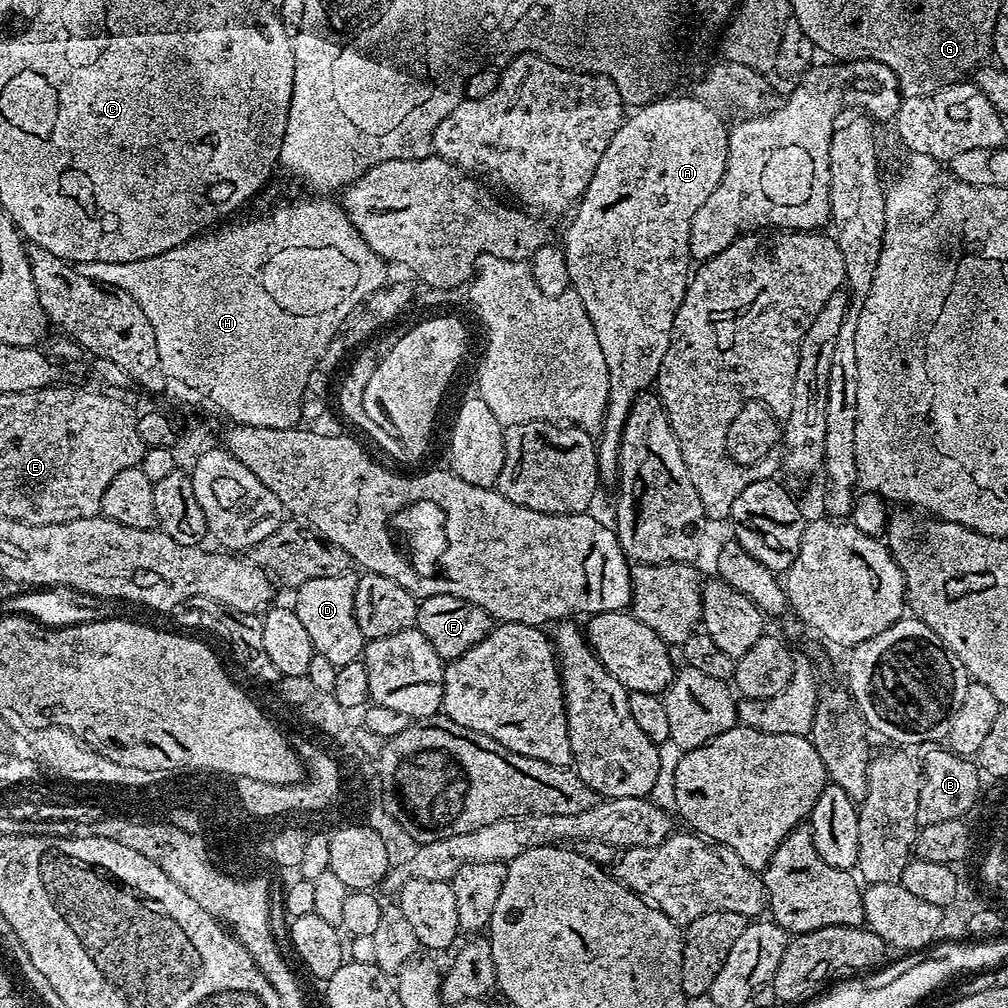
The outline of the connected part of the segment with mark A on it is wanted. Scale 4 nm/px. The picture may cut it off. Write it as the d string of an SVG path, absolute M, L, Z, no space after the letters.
M665 94L651 100L649 104L639 105L633 112L636 112L633 116L632 113L625 115L622 126L618 126L614 138L610 138L610 146L606 146L606 150L602 153L602 158L594 170L594 178L590 178L590 186L586 186L586 190L580 195L571 213L572 221L569 222L568 229L564 232L564 240L562 240L571 291L576 292L578 298L582 298L582 306L586 306L586 314L590 314L590 322L594 325L598 346L602 346L602 355L606 357L608 401L604 410L604 419L600 421L598 435L595 437L598 470L601 481L604 482L612 482L616 479L618 450L622 446L622 430L626 426L626 414L630 414L630 406L634 404L634 398L640 396L642 392L649 391L655 385L656 375L662 366L662 358L666 358L676 311L678 306L682 306L682 298L686 294L690 279L690 222L694 222L694 214L698 214L698 209L706 202L706 198L710 198L710 194L718 190L718 182L722 182L722 174L726 170L726 154L728 153L729 125L724 124L723 118L720 117L722 115L717 109L696 101L691 94L685 94L685 96Z

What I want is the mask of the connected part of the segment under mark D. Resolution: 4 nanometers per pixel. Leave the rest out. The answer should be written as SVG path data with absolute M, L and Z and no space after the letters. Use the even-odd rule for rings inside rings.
M349 570L334 574L334 578L310 578L310 582L295 589L294 607L298 618L310 634L310 642L317 656L334 662L336 668L346 666L364 655L366 643L362 630L358 630L358 618L354 618L354 590L358 579L357 573Z

